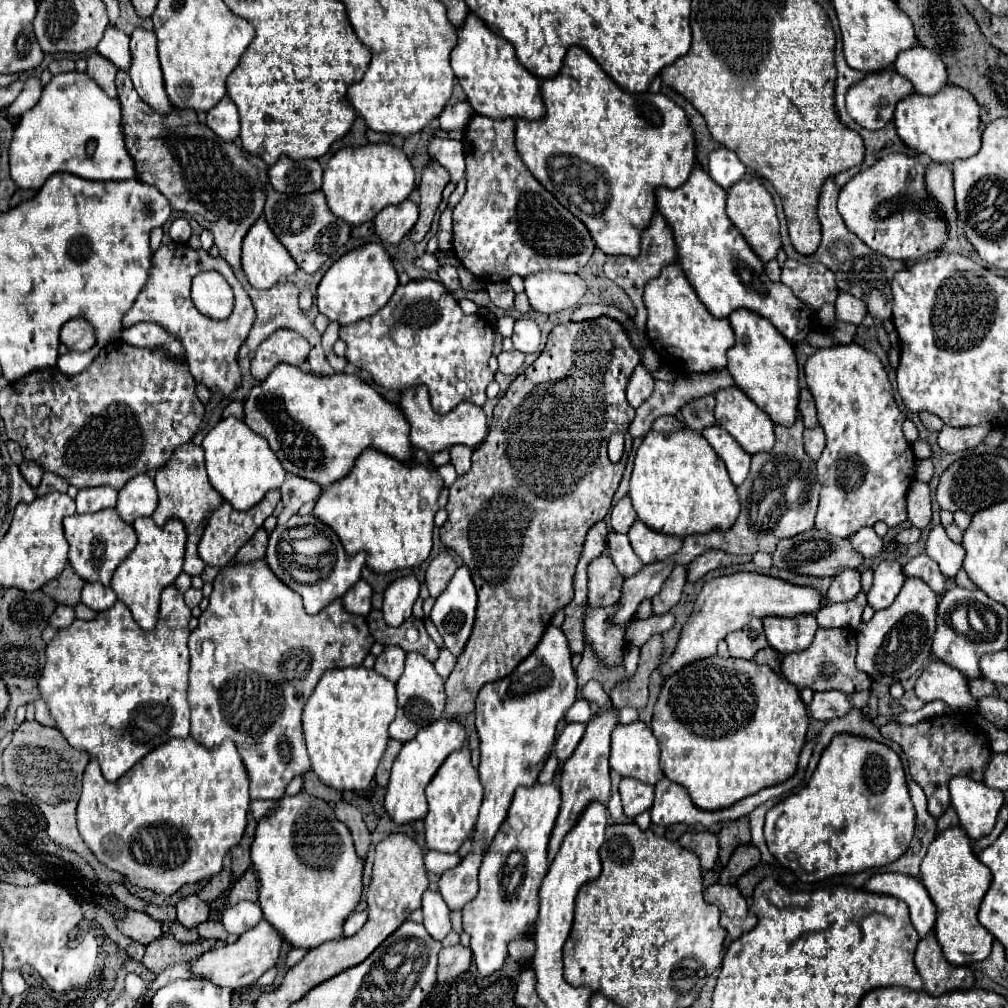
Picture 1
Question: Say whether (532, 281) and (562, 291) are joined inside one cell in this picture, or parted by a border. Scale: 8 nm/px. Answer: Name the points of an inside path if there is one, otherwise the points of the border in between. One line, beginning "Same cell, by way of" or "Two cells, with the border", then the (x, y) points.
Same cell, by way of (547, 290)

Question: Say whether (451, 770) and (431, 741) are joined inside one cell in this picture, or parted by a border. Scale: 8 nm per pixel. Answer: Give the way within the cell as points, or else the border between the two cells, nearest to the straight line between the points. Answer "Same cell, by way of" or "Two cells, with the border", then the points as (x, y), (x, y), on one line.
Two cells, with the border (433, 778), (434, 775), (437, 775), (438, 769), (440, 769), (442, 763), (445, 763), (446, 759), (454, 751), (459, 751), (460, 749)

